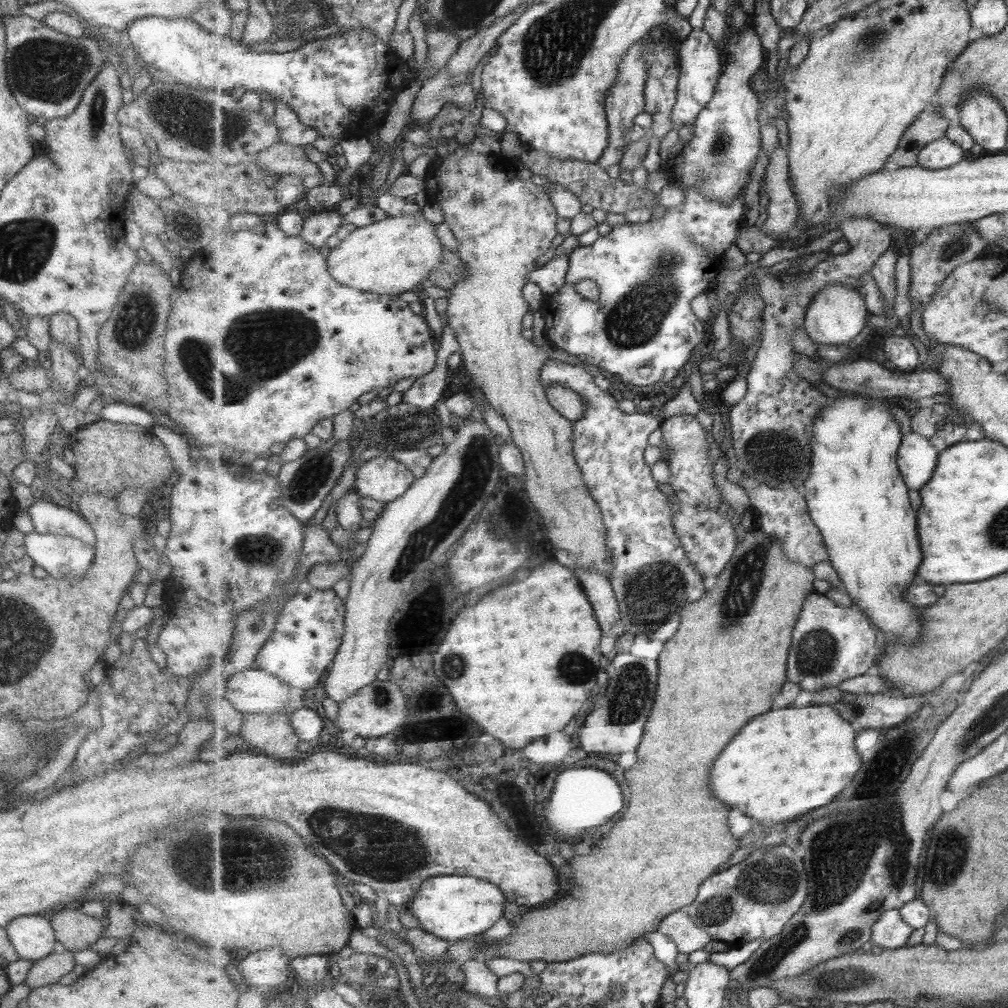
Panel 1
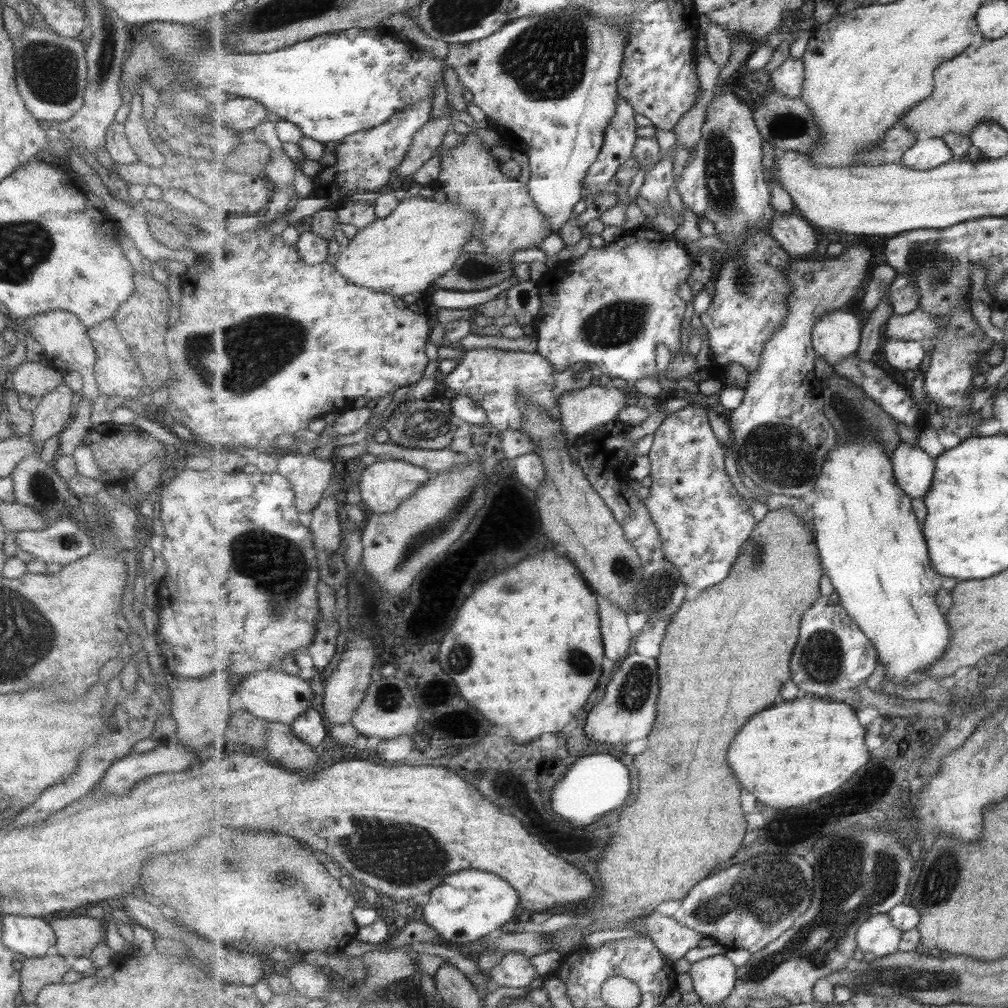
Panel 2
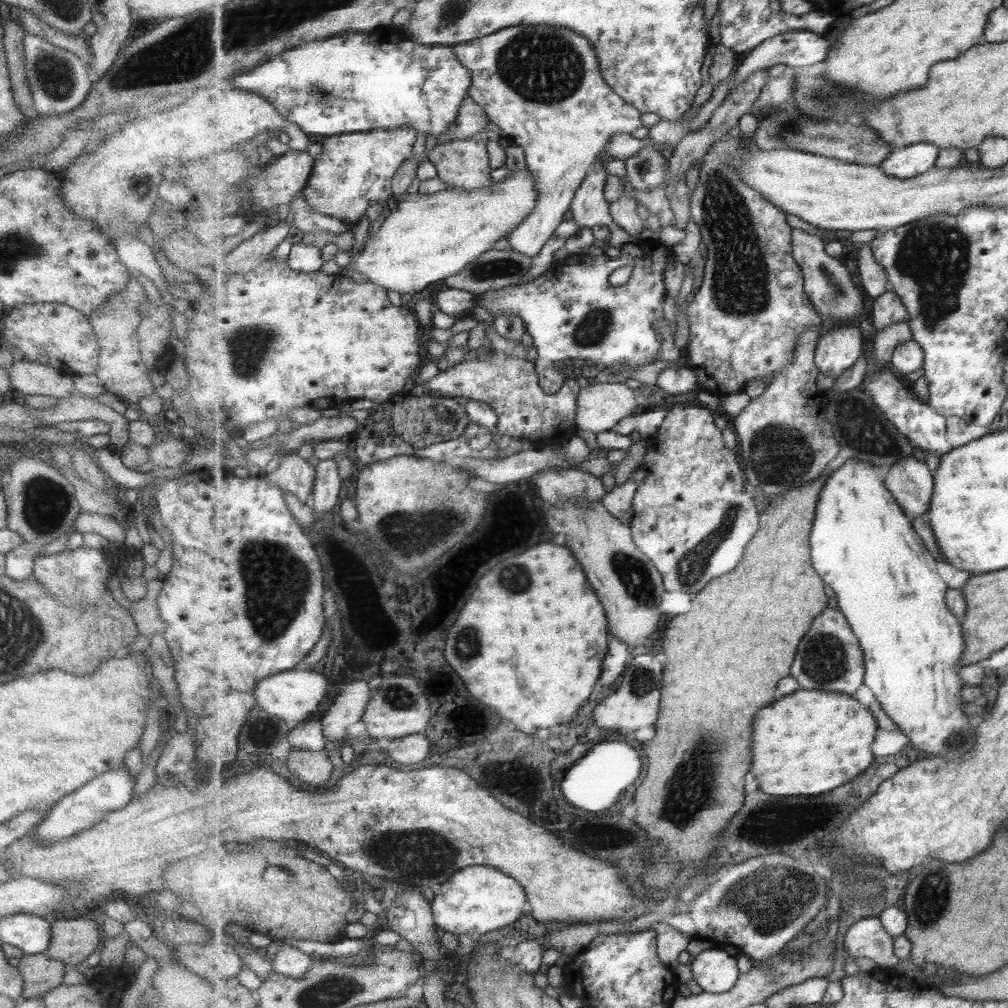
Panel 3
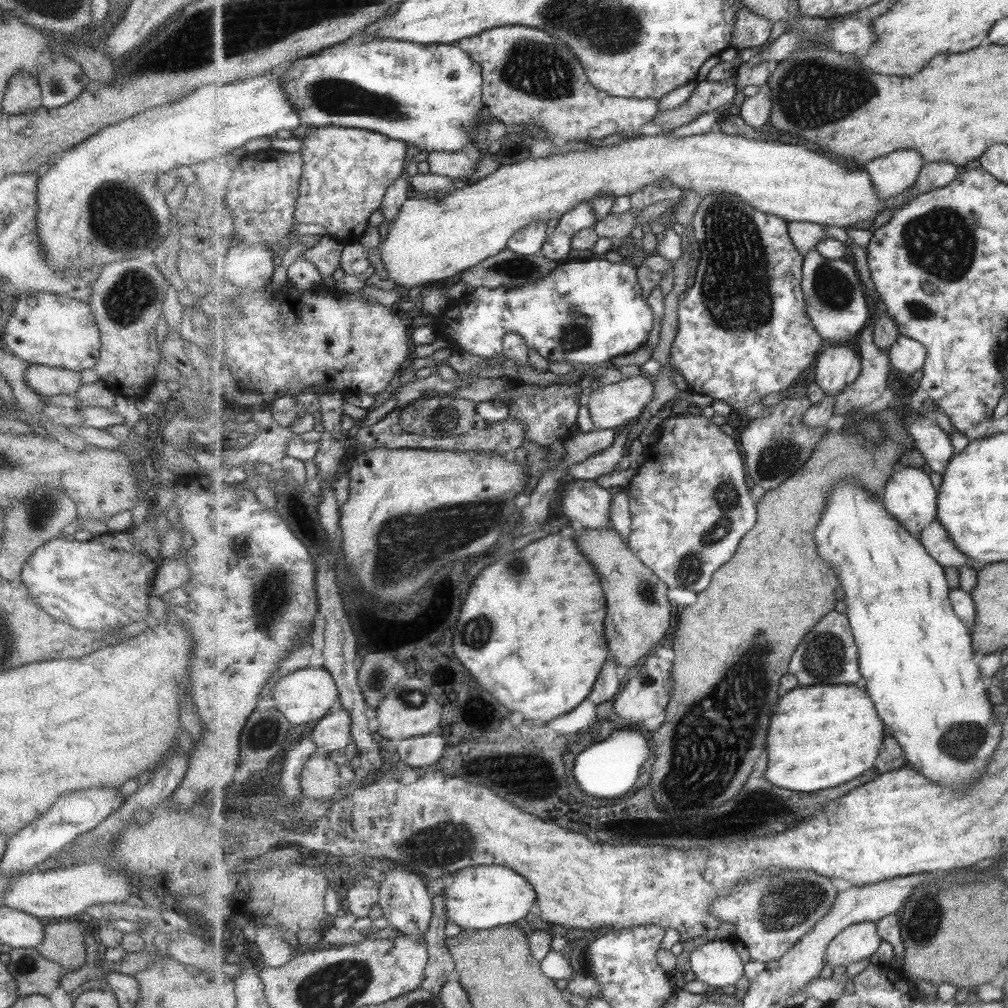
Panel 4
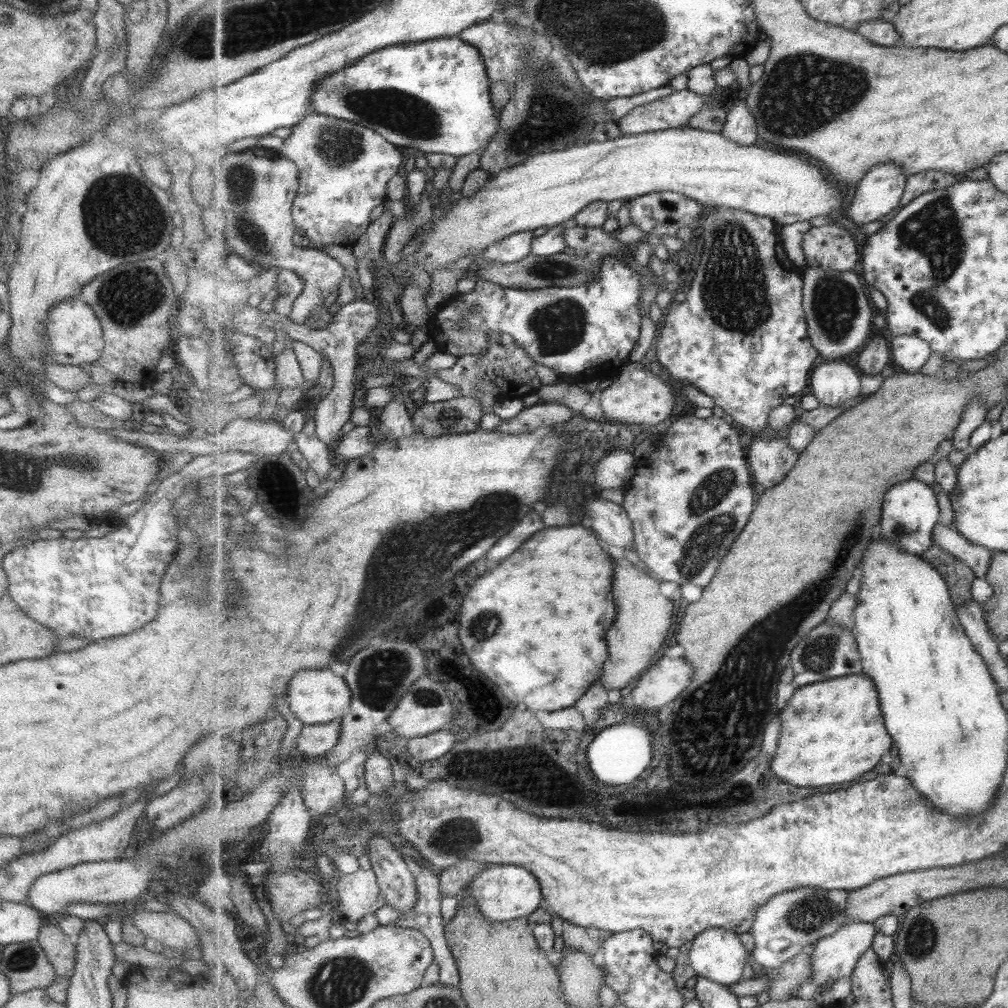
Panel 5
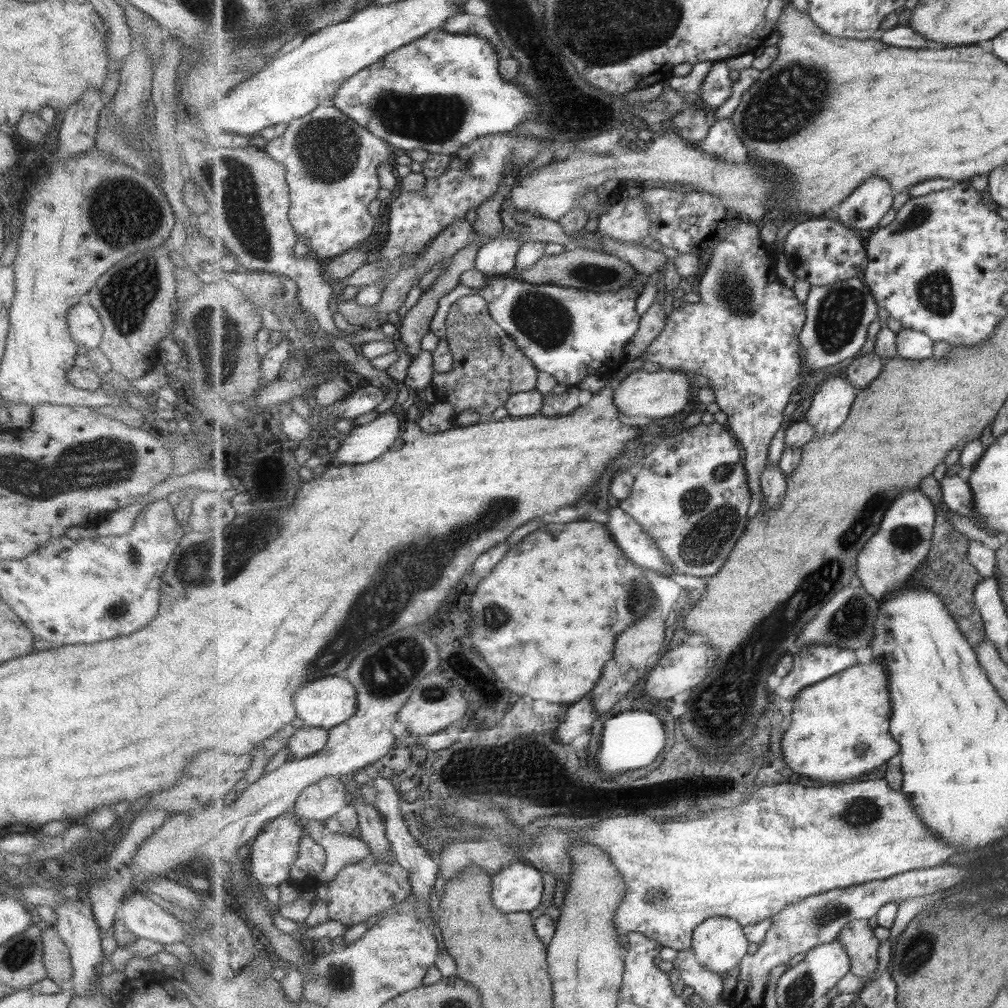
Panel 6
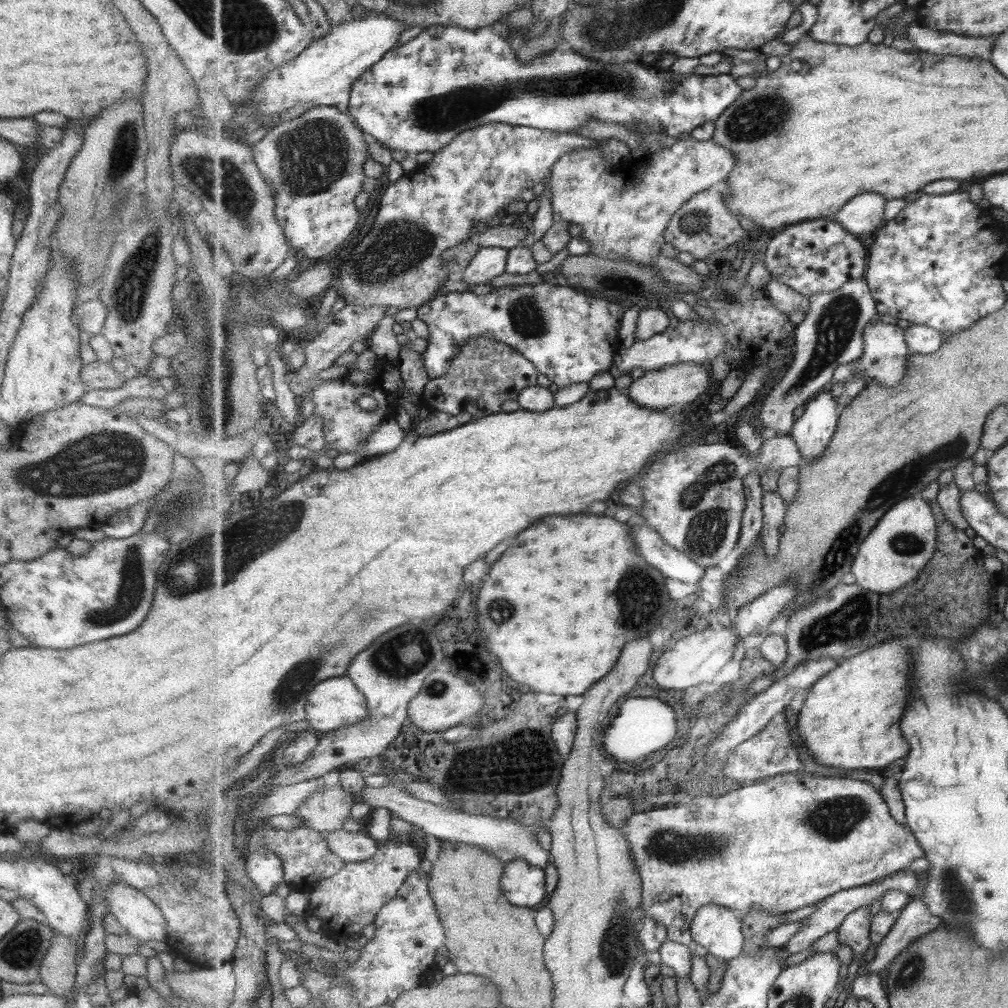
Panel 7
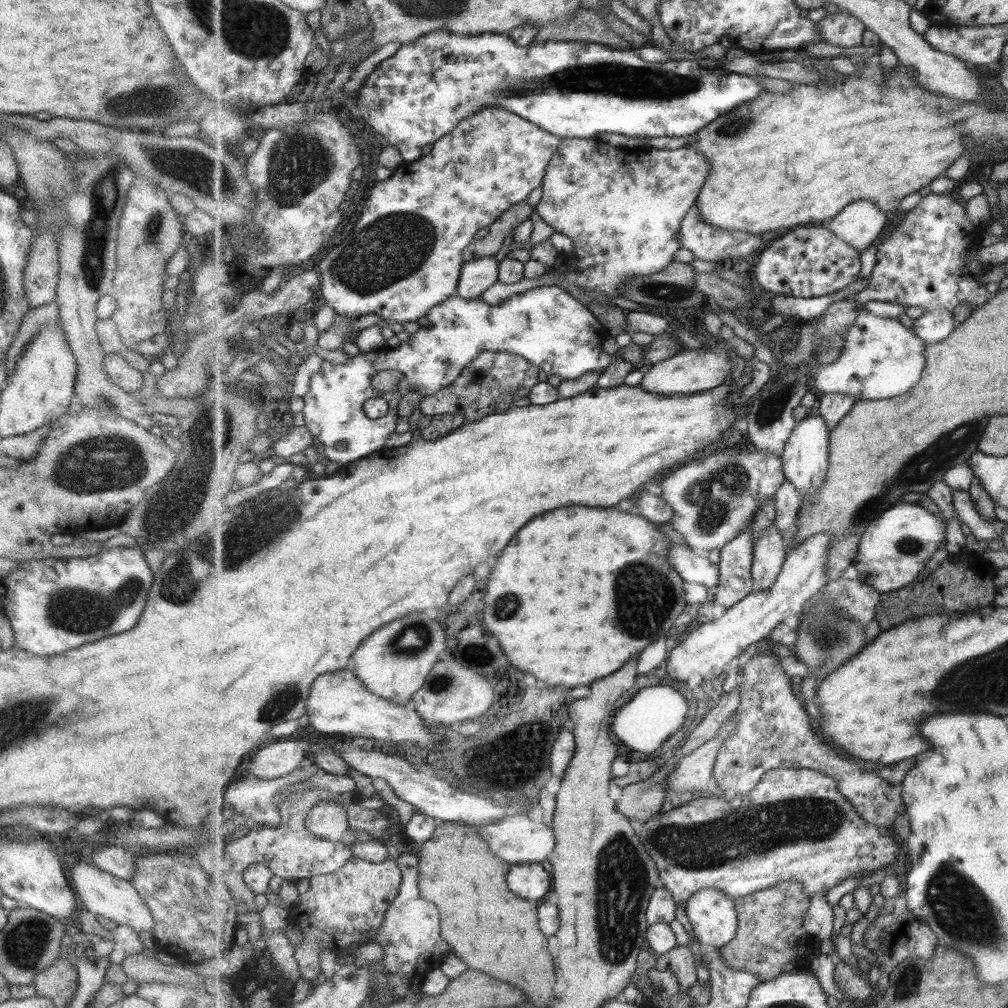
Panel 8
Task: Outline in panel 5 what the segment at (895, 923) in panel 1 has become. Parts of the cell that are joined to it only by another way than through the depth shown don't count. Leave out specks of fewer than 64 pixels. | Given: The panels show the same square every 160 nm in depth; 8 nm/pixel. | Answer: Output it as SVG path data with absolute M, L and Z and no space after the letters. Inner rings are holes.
M849 921L844 928L839 929L833 936L822 938L814 946L812 952L813 978L811 981L814 982L815 987L821 988L826 984L835 984L843 978L850 977L864 952L872 947L877 933L876 926L872 922Z

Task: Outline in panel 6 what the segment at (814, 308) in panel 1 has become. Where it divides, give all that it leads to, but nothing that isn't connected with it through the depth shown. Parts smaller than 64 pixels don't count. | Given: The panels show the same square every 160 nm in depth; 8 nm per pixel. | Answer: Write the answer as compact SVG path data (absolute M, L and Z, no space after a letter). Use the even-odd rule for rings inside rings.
M833 376L826 378L821 386L816 386L811 406L801 417L804 417L809 424L814 426L814 430L816 430L815 437L833 434L847 422L858 392L859 390L854 388L848 378Z

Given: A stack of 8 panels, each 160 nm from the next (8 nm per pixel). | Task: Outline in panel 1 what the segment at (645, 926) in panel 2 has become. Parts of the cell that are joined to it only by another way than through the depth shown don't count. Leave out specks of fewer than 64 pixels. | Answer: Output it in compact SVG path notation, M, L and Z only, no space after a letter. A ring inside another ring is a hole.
M688 907L680 908L666 916L658 931L672 938L679 952L683 954L693 954L695 950L704 949L713 940L709 932L693 922Z

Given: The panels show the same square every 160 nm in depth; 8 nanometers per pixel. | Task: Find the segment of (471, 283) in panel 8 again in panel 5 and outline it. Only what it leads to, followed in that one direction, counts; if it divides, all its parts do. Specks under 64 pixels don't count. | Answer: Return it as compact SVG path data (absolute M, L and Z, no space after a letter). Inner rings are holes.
M532 232L513 234L489 246L483 256L501 265L520 262L532 254L533 239Z

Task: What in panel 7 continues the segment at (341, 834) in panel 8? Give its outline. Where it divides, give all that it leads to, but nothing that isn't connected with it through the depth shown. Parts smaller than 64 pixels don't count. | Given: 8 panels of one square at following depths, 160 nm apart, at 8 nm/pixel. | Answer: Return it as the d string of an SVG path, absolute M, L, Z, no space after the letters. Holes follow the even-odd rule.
M330 782L323 791L307 798L296 815L320 833L335 832L341 830L343 824L351 819L354 803L351 793L345 791L340 784Z

